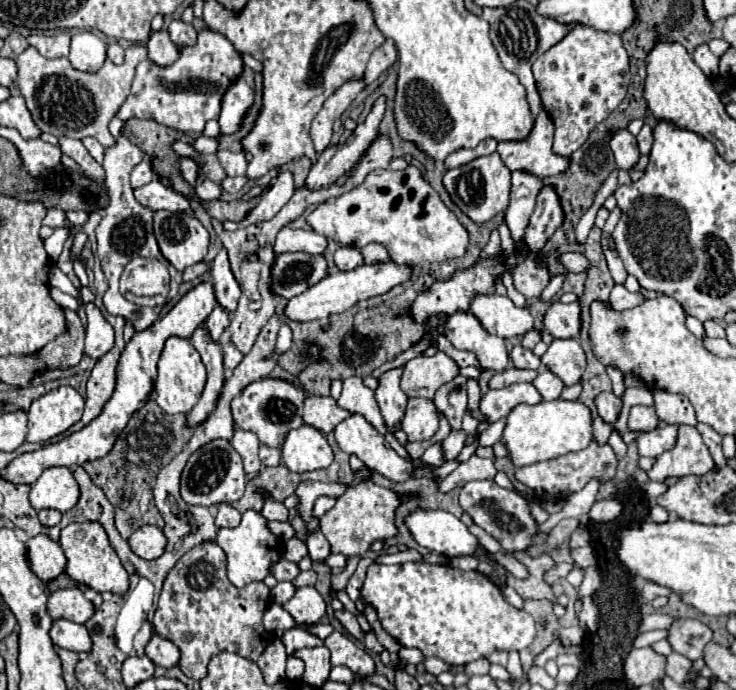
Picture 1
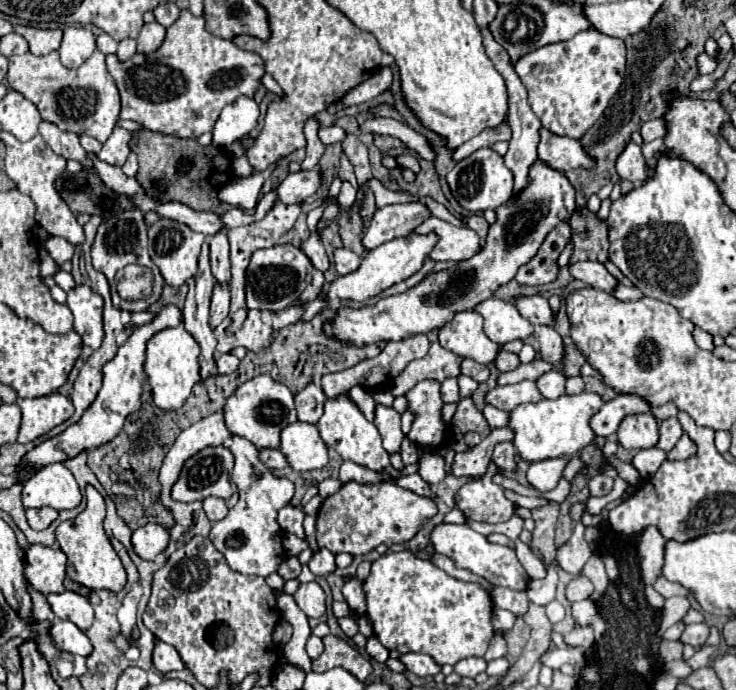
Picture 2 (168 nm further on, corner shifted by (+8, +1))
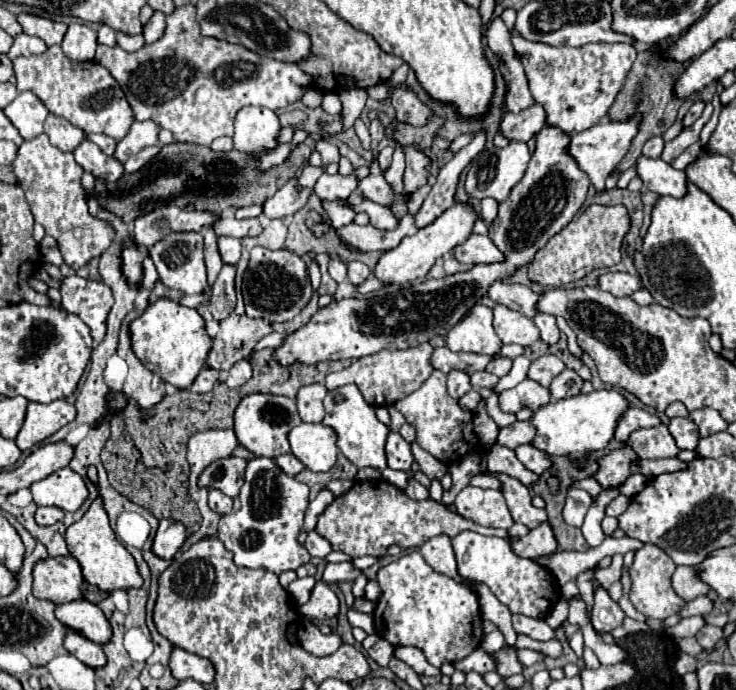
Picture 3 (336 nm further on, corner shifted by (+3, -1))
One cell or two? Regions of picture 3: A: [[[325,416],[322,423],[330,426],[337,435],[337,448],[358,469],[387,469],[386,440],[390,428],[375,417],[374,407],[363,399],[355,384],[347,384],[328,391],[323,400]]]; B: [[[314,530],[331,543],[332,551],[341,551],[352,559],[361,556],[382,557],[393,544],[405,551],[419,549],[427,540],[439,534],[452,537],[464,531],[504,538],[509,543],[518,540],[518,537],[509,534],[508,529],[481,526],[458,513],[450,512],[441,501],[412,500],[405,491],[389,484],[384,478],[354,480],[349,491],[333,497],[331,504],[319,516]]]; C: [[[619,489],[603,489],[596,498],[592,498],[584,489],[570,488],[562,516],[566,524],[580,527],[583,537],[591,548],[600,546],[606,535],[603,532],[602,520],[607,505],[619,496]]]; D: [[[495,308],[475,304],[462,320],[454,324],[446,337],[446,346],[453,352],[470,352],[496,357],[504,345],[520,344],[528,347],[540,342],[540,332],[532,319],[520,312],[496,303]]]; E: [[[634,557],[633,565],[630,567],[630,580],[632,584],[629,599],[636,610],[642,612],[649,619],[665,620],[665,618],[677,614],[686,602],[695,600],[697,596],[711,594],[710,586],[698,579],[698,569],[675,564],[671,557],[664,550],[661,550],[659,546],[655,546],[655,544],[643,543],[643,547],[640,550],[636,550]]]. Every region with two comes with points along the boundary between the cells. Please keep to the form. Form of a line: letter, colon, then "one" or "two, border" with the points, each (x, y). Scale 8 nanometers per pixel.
A: one
B: one
C: two, border (593, 499), (585, 512), (580, 526)
D: two, border (492, 309), (492, 328), (504, 344)
E: two, border (678, 565), (672, 573), (670, 583), (672, 589), (685, 602)

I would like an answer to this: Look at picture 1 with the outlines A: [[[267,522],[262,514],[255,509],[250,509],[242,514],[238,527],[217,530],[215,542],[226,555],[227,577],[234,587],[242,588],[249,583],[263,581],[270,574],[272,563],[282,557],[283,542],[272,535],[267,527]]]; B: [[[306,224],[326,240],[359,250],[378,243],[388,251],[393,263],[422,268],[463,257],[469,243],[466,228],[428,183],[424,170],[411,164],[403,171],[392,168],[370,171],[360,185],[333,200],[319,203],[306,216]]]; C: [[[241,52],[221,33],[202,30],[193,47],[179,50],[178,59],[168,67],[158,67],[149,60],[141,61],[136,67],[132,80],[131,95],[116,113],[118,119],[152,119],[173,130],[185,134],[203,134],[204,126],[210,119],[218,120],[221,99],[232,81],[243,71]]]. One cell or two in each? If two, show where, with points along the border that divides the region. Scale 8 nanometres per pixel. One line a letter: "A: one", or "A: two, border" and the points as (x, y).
A: one
B: one
C: one

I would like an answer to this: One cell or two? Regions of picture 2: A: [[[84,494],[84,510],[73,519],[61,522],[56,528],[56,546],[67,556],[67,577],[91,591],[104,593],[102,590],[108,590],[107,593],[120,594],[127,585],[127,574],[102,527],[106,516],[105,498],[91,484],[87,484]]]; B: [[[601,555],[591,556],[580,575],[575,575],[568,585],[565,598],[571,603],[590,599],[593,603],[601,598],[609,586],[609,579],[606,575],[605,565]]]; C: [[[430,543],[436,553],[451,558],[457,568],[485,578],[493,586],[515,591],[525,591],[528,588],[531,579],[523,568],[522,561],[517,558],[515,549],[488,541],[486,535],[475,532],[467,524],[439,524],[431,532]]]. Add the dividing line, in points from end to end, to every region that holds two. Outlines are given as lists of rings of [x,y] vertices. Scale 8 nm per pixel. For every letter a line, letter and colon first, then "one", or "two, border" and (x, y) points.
A: one
B: two, border (581, 574), (585, 575), (593, 585), (593, 590), (588, 596), (589, 598)
C: one

